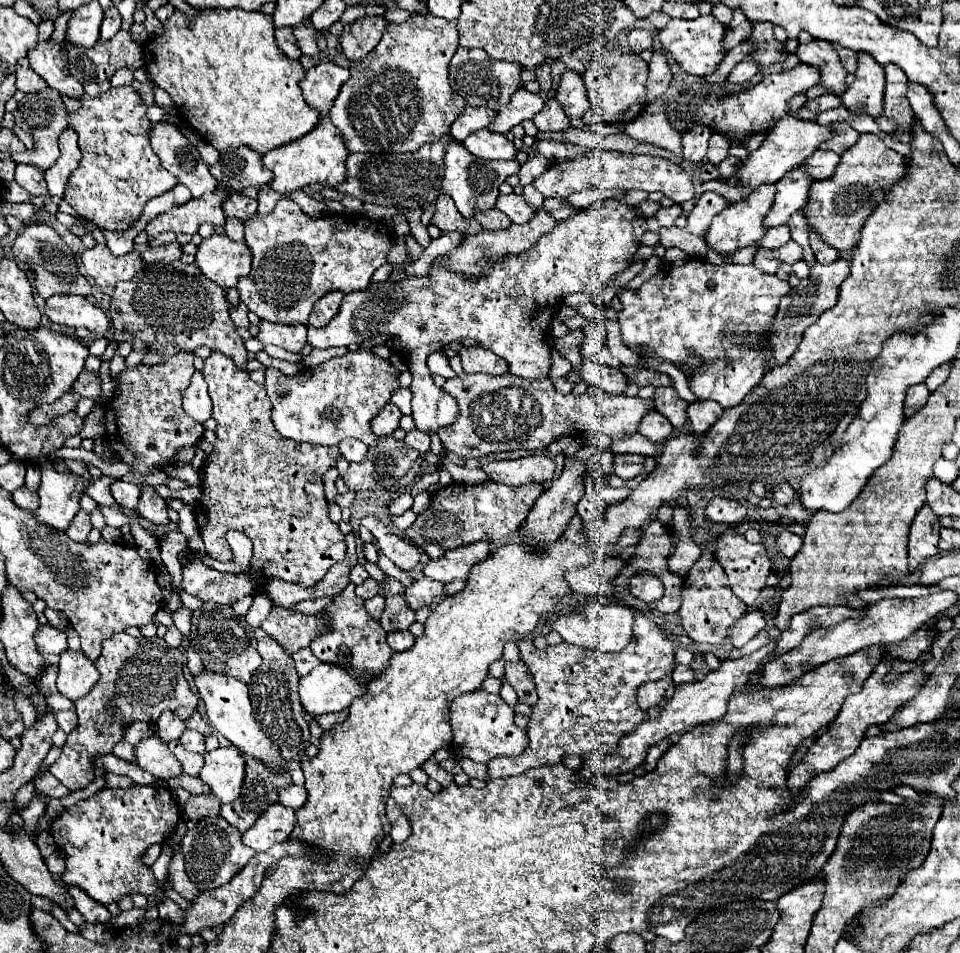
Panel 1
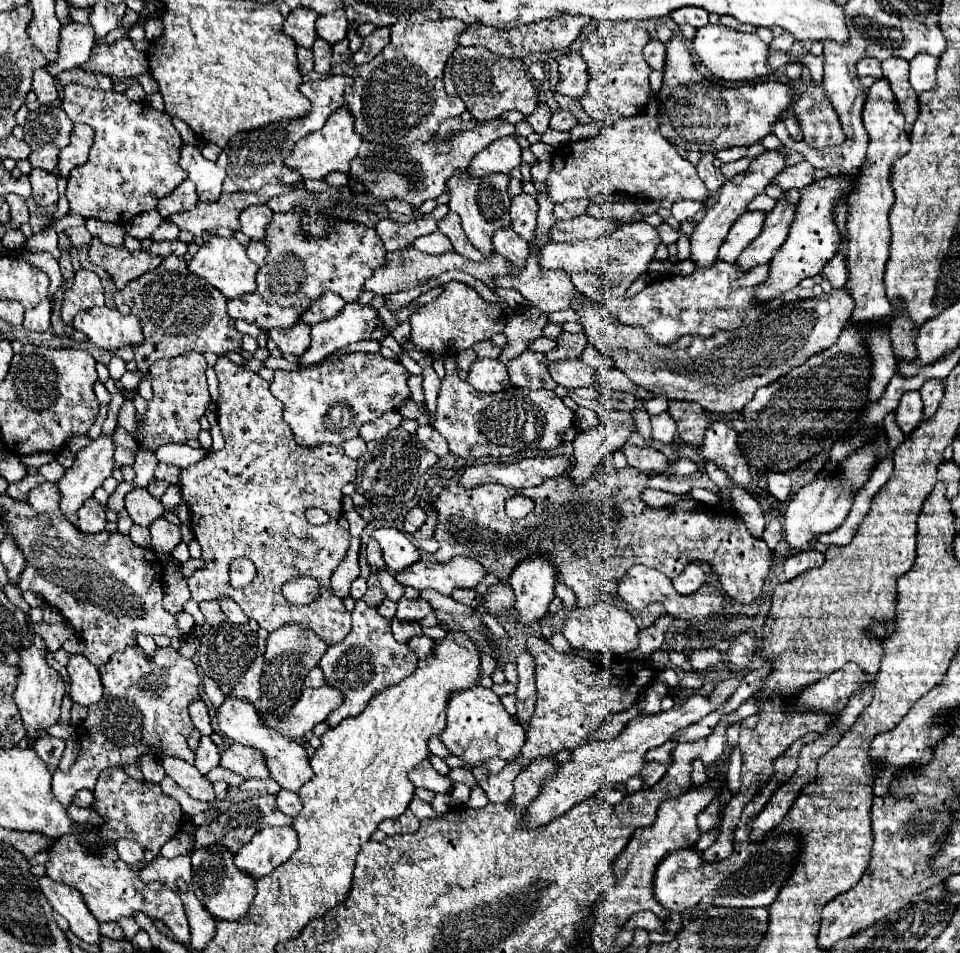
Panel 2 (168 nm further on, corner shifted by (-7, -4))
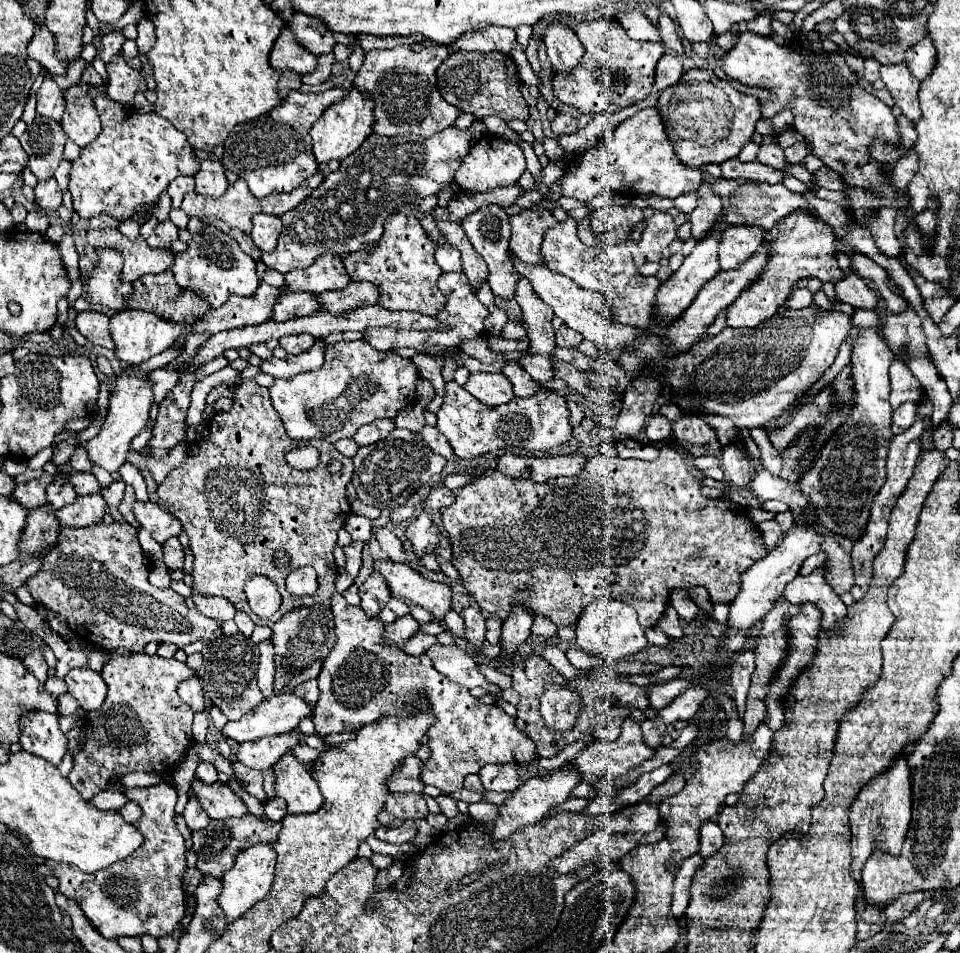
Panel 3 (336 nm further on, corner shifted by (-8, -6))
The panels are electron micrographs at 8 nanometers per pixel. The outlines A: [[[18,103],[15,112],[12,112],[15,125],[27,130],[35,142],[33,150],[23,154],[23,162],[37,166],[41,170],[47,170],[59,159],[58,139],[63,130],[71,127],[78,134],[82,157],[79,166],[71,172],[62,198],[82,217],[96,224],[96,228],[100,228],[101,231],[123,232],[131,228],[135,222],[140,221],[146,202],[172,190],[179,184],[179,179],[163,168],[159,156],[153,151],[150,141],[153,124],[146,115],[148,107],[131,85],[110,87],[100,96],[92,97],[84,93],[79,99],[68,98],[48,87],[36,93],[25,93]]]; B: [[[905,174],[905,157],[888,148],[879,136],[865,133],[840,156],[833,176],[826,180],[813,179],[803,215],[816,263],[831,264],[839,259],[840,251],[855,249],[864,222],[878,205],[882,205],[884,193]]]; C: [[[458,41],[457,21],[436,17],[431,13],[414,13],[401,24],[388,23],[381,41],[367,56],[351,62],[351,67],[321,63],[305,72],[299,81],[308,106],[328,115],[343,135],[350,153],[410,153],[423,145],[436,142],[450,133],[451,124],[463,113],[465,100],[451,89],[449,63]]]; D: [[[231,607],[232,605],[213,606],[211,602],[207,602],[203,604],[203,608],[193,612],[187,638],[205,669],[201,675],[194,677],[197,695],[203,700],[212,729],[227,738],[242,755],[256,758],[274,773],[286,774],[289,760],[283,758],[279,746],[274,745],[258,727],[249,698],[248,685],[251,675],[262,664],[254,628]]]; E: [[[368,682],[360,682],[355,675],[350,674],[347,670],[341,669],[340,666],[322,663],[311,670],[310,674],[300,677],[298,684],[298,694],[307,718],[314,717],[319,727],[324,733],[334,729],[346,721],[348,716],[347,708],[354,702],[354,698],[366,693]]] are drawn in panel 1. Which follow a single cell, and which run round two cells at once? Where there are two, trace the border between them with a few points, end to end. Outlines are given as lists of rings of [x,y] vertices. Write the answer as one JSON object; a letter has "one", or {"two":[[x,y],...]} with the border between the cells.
{"A":{"two":[[62,95],[61,101],[66,111],[68,126]]},"B":{"two":[[809,232],[814,231],[824,241],[839,251]]},"C":{"two":[[348,68],[349,76],[340,86],[327,112],[328,114]]},"D":{"two":[[205,670],[234,677],[247,685]]},"E":{"two":[[345,711],[322,713],[314,717]]}}

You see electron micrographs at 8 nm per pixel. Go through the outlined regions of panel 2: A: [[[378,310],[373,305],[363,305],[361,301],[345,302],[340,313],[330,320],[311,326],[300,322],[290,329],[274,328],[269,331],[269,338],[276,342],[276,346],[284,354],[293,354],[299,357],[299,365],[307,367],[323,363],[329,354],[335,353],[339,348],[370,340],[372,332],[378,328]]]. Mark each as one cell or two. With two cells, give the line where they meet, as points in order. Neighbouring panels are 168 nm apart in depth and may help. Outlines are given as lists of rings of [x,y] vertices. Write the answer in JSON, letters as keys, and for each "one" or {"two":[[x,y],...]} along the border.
{"A":{"two":[[311,327],[309,347],[299,357]]}}

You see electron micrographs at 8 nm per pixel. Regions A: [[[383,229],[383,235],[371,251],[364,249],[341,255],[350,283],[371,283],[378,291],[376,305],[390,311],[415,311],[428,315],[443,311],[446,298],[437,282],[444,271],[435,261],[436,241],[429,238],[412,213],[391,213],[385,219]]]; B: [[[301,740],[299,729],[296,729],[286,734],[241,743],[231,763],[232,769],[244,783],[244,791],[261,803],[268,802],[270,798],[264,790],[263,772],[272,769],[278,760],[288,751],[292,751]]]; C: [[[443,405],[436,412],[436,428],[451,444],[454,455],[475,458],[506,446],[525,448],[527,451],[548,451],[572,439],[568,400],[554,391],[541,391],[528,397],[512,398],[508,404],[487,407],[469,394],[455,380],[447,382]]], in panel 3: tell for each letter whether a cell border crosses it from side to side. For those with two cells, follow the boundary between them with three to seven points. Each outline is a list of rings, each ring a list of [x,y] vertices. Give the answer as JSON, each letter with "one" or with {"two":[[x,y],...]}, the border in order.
{"A":"one","B":{"two":[[234,759],[248,767],[262,772]]},"C":"one"}

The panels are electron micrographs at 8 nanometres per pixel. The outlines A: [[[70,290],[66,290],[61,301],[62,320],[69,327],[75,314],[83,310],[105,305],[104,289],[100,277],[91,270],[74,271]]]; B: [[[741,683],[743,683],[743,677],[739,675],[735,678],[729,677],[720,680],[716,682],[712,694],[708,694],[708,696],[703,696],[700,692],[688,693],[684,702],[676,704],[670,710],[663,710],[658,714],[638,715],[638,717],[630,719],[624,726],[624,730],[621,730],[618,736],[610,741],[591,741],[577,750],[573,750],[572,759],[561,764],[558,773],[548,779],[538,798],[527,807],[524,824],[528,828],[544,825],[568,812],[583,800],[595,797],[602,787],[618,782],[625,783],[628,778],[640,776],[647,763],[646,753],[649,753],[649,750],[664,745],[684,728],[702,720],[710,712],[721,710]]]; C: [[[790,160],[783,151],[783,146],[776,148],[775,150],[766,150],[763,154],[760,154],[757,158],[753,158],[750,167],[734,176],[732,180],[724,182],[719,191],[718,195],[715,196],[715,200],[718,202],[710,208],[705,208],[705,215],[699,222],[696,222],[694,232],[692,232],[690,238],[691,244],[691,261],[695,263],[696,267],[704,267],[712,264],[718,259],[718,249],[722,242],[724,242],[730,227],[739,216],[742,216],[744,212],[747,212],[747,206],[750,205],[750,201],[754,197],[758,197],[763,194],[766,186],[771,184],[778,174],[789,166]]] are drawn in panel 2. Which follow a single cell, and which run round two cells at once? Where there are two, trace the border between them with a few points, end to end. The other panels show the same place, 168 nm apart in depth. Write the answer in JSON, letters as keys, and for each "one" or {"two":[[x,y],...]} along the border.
{"A":"one","B":"one","C":"one"}

